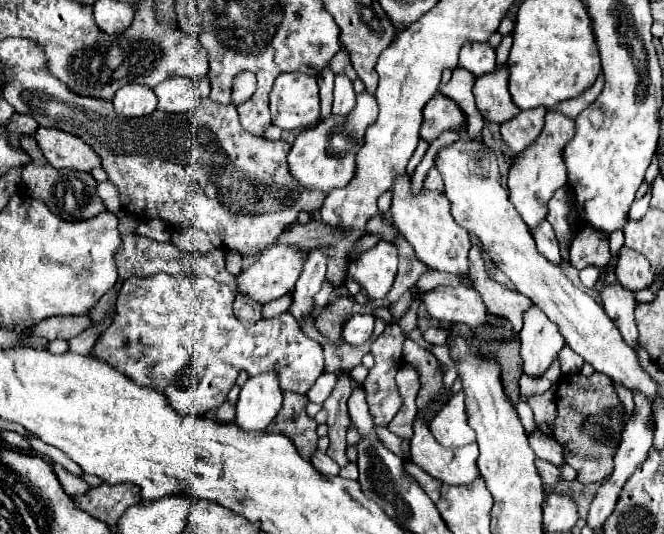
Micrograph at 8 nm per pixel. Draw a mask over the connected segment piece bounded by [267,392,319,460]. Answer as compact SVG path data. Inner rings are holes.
M283 392L283 406L275 420L269 424L269 434L287 436L299 450L299 454L309 460L317 452L317 422L307 414L309 398L305 394Z

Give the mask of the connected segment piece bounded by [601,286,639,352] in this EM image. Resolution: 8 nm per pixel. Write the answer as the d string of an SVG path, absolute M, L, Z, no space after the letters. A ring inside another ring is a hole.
M609 286L601 292L601 296L603 296L605 312L617 324L625 342L631 348L635 348L635 352L637 352L639 332L637 332L637 324L635 324L635 318L633 318L633 310L635 310L637 302L635 302L633 294L623 286Z

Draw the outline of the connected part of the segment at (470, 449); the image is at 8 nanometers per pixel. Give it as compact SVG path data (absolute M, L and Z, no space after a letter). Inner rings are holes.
M419 412L417 420L413 424L415 434L413 434L413 440L411 440L411 462L421 466L427 474L431 474L433 478L439 478L447 486L471 484L471 480L475 480L479 476L477 474L477 444L463 446L463 448L443 448L441 444L437 444L437 440L429 432L425 418L427 418L427 414Z

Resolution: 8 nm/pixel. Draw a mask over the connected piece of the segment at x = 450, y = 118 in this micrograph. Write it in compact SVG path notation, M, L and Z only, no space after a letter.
M437 92L433 100L427 102L423 110L423 124L421 124L421 138L427 142L433 142L439 134L447 130L461 130L465 132L465 116L453 100Z

